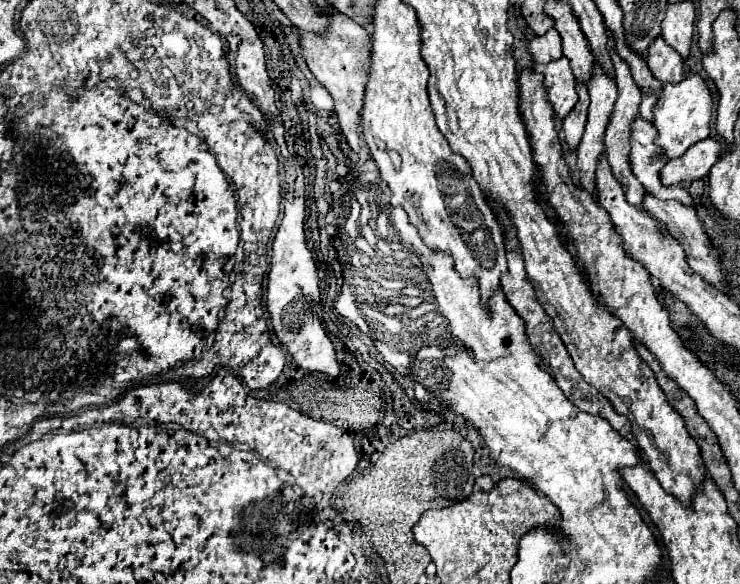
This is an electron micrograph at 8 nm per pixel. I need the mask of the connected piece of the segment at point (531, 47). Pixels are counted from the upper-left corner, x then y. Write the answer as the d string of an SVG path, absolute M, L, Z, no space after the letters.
M550 28L544 36L534 36L528 42L528 52L536 64L548 64L552 60L562 58L560 34L556 34L556 30Z

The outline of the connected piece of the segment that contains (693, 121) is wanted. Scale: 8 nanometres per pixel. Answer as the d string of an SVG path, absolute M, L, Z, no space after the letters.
M688 72L688 78L684 82L664 86L652 114L654 126L658 130L656 146L660 146L668 158L680 158L692 144L708 138L712 118L712 94L698 74Z

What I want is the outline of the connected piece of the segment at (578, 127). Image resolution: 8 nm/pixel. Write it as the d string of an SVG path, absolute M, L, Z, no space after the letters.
M578 82L578 84L576 84L576 90L578 90L580 100L576 102L572 114L568 114L568 116L562 120L562 128L564 128L564 132L566 132L566 142L568 142L570 146L578 146L578 144L580 144L580 138L582 138L584 126L586 126L586 110L588 110L586 84Z

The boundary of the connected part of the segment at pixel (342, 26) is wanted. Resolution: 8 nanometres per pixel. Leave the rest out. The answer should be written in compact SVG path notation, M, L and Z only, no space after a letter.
M320 10L320 14L328 16L328 28L322 34L298 30L298 38L300 38L300 46L302 46L302 56L304 56L310 72L330 92L330 96L334 100L334 114L338 116L340 134L344 136L348 146L354 148L354 152L358 152L360 146L358 146L358 132L356 132L356 128L360 126L360 114L358 112L360 112L360 102L364 98L364 78L368 76L368 32L360 24L350 20L348 16L338 14L336 10Z

